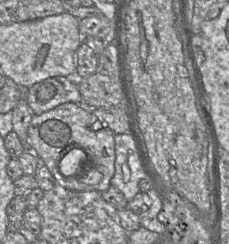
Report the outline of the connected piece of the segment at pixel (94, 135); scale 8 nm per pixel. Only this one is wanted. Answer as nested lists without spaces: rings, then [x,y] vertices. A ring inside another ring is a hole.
[[[63,103],[32,117],[27,132],[26,147],[48,168],[58,185],[72,191],[105,192],[111,186],[111,179],[115,173],[114,135],[112,130],[100,124],[91,109],[83,104]],[[74,148],[83,149],[88,155],[89,163],[95,167],[91,175],[78,181],[63,176],[58,168],[61,158]]]

